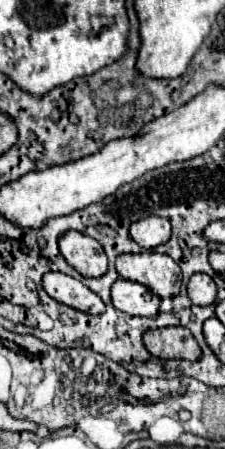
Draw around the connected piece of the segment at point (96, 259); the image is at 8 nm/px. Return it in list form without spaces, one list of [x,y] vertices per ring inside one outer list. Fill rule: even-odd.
[[[66,232],[60,238],[60,252],[66,262],[84,278],[100,278],[108,272],[108,258],[104,248],[90,236],[80,232]]]

